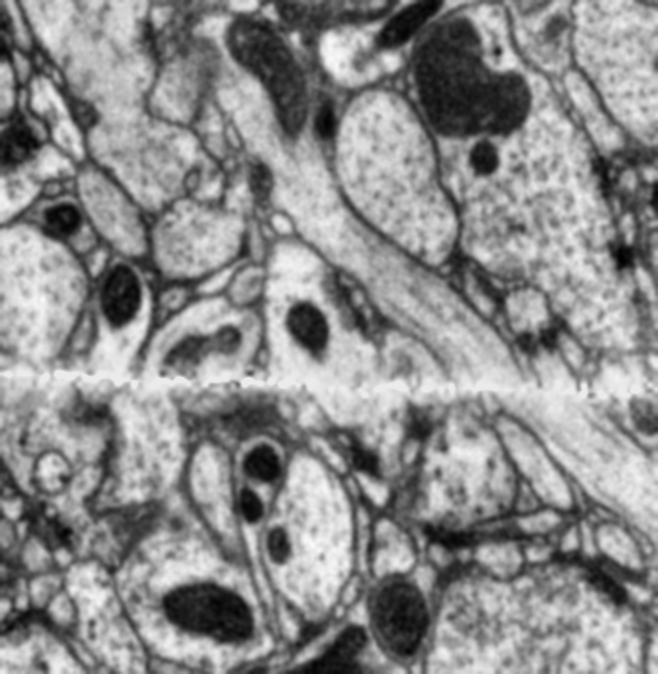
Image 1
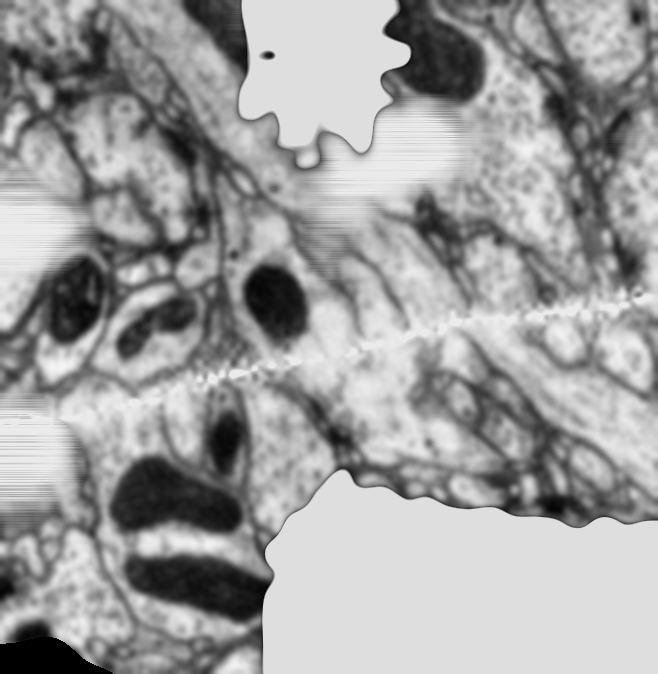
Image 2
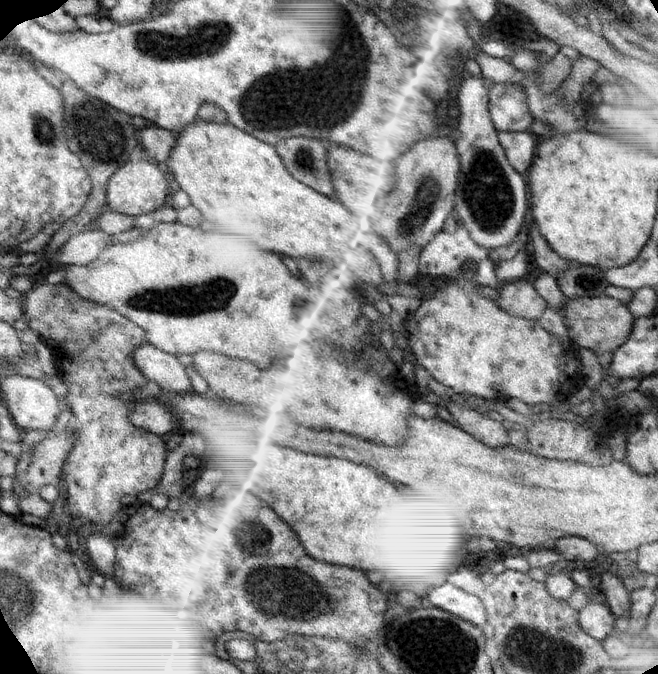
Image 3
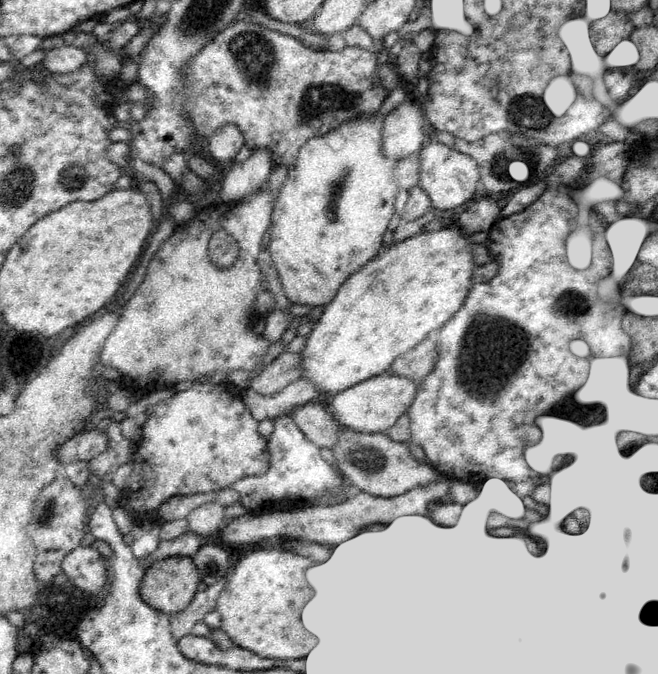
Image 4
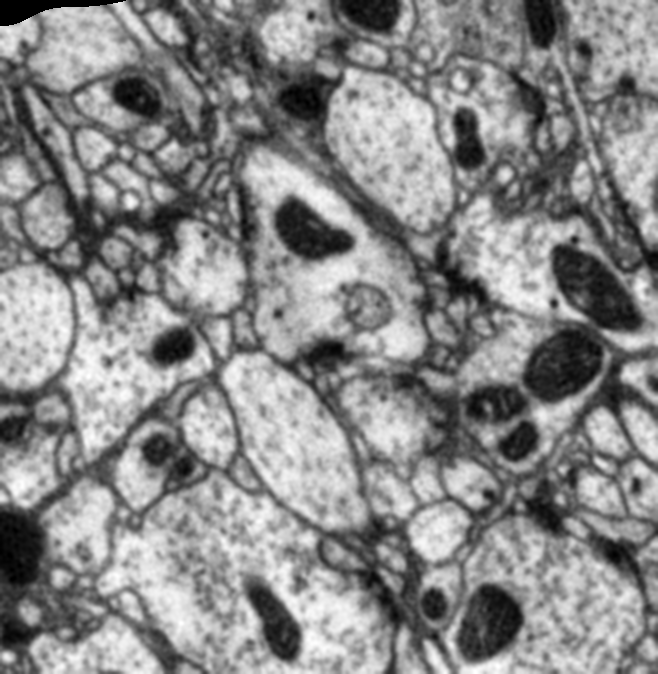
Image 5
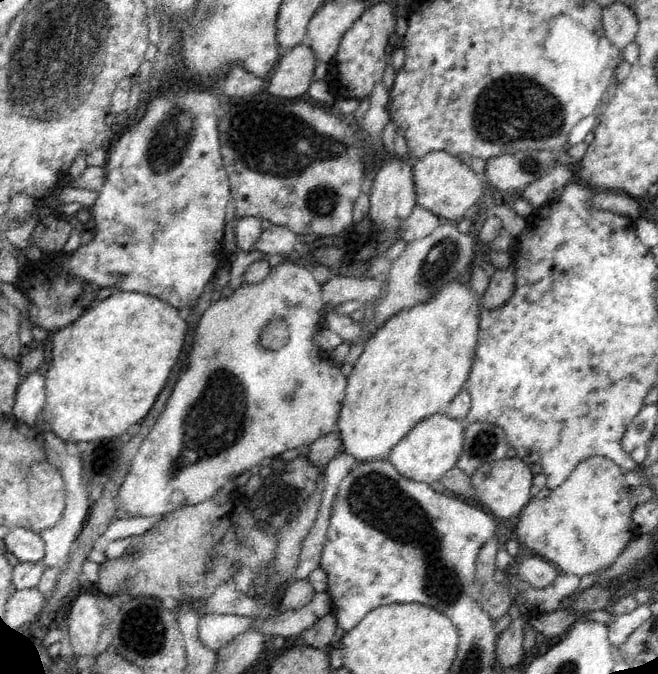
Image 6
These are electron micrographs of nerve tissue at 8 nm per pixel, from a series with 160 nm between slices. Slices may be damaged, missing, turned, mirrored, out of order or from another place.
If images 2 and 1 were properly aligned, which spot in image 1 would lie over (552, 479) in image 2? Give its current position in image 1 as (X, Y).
(566, 534)

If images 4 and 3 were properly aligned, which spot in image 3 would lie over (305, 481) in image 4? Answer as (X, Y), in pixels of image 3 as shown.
(479, 225)

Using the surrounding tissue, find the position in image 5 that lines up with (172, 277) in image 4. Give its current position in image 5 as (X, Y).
(366, 257)

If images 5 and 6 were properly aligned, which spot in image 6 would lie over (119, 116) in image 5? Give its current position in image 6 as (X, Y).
(181, 628)

